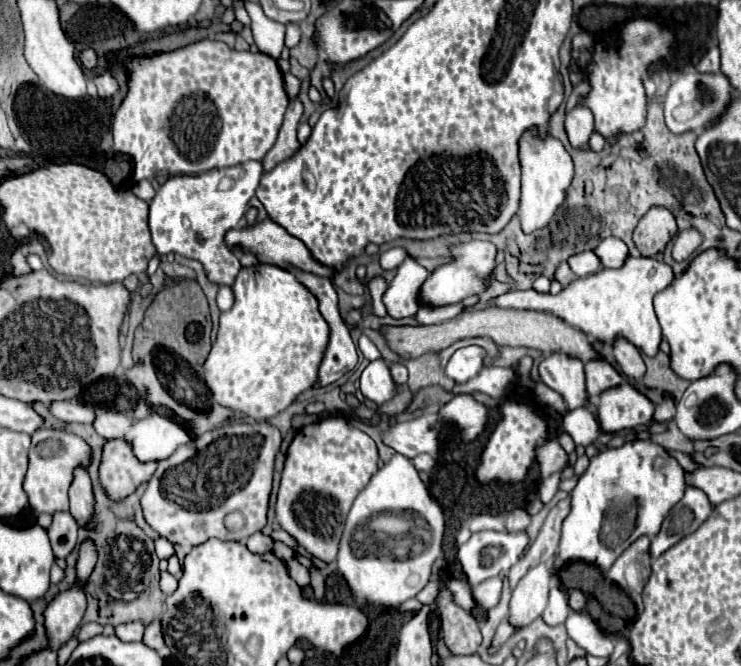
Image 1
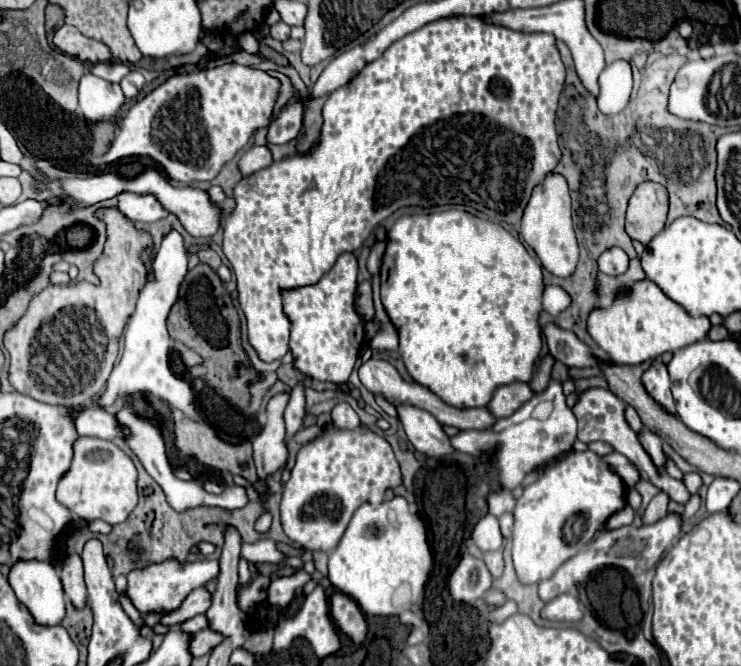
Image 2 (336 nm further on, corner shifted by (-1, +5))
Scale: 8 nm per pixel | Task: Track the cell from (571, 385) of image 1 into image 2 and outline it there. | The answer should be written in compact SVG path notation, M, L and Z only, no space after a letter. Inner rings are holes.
M588 389L586 393L580 395L578 403L572 407L576 419L578 419L578 439L584 441L584 443L590 443L590 441L606 441L610 443L618 453L626 455L640 471L642 479L650 481L652 485L656 485L658 489L666 491L676 503L680 505L686 505L686 499L690 499L690 493L688 489L684 487L682 481L678 479L672 479L668 473L658 473L658 469L654 467L652 459L648 457L648 453L642 449L640 441L638 441L638 435L630 429L630 425L626 423L626 417L624 417L624 411L626 411L626 405L610 391L610 389Z

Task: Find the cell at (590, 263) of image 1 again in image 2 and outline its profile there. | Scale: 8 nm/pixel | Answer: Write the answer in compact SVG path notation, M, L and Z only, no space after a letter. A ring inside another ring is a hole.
M612 247L612 249L604 251L600 255L600 259L598 259L598 267L606 275L622 275L622 273L626 273L628 263L630 263L628 255L622 249L618 249L618 247Z

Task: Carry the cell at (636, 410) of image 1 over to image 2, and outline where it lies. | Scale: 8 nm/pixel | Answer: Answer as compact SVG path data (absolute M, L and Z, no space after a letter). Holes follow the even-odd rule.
M644 429L644 431L640 433L640 443L642 443L644 451L650 455L652 463L656 465L656 469L658 469L660 473L664 473L664 471L666 471L666 455L664 455L664 451L662 451L662 439L660 439L658 435L654 435L652 431Z

